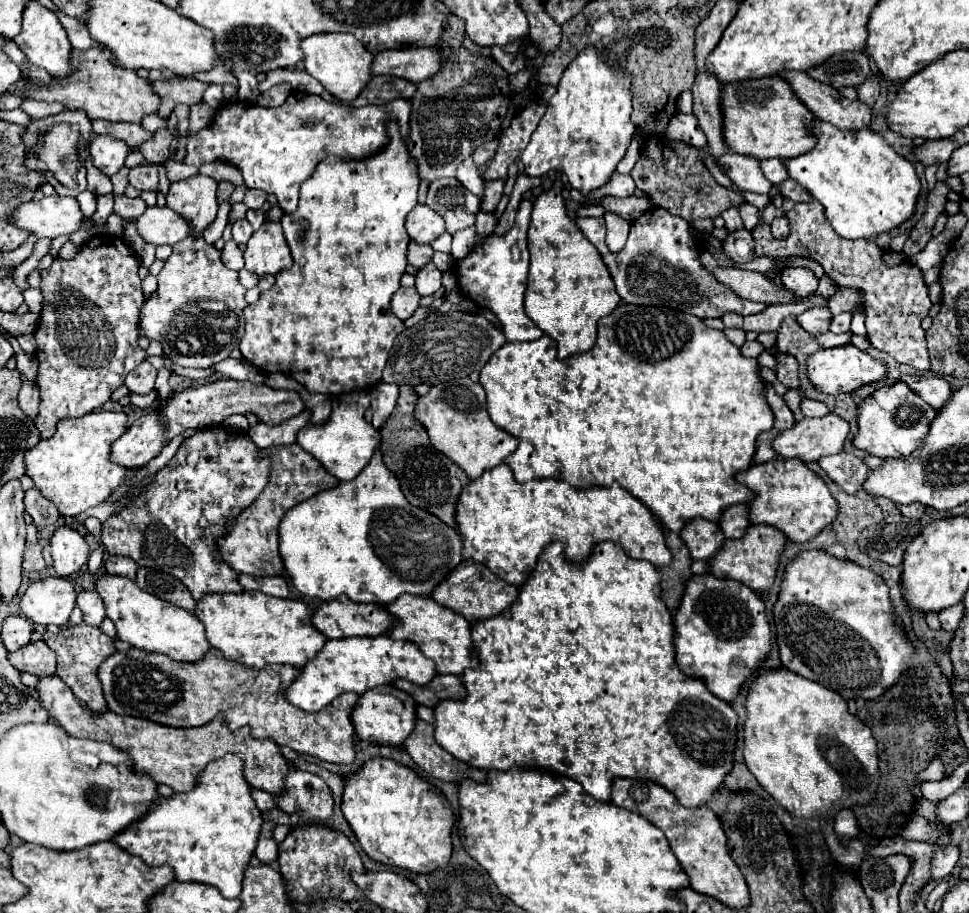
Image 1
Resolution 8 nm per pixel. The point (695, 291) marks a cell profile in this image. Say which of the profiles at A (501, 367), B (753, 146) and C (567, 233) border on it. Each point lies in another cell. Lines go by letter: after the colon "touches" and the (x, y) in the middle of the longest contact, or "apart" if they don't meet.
A: touches (663, 306)
B: apart
C: touches (601, 257)

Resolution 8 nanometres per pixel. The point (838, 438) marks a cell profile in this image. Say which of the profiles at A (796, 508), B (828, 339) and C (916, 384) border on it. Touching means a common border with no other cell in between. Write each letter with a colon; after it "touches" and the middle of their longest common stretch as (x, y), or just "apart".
A: touches (792, 458)
B: apart
C: apart

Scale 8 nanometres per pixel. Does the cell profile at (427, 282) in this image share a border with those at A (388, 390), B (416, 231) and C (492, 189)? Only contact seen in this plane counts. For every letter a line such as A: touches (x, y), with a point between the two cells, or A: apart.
A: apart
B: apart
C: apart

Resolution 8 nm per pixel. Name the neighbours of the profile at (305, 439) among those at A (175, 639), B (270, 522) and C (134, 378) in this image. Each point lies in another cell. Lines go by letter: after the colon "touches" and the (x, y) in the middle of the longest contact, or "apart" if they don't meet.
A: apart
B: touches (317, 461)
C: apart

